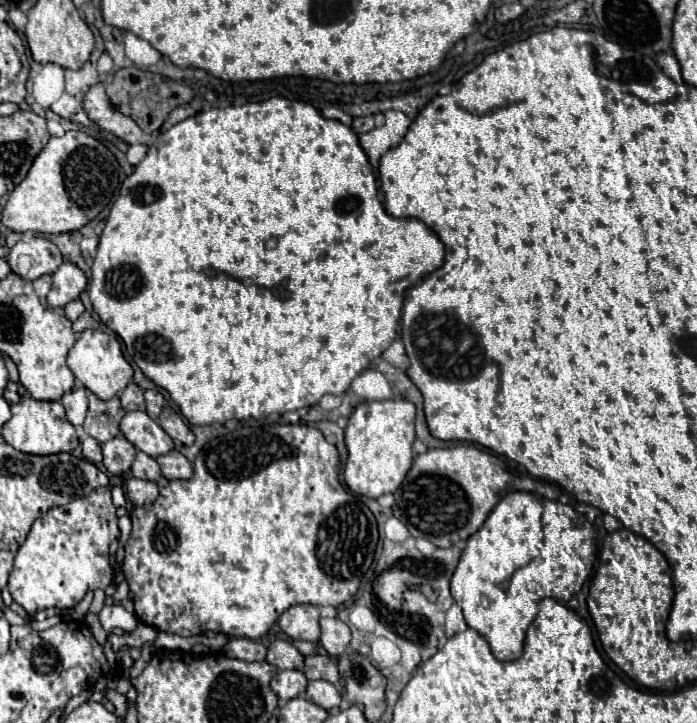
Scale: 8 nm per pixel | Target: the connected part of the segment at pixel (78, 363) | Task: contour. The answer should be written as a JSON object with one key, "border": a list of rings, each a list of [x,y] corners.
{"border":[[[87,329],[81,333],[81,337],[75,341],[75,345],[69,351],[69,359],[67,359],[69,369],[73,371],[73,375],[91,391],[95,393],[99,399],[109,401],[113,399],[117,393],[121,393],[133,379],[133,369],[127,363],[127,359],[121,353],[121,343],[115,335],[99,331],[99,329]]]}

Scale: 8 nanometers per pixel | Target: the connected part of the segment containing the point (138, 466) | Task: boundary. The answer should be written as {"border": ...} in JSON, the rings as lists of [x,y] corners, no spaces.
{"border":[[[137,453],[135,463],[131,465],[131,473],[137,479],[147,479],[147,481],[157,481],[161,477],[161,469],[157,465],[157,461],[145,453]]]}

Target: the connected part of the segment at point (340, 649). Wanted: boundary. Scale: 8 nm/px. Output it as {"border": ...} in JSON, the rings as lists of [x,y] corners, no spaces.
{"border":[[[337,617],[321,619],[321,639],[319,639],[319,643],[325,647],[325,651],[331,657],[345,655],[349,651],[349,643],[351,643],[351,631],[349,631],[347,623],[343,623]]]}

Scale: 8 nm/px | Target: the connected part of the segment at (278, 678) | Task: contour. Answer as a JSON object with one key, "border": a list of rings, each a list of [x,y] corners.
{"border":[[[279,671],[271,679],[271,689],[283,701],[303,695],[305,687],[307,687],[307,677],[301,671]]]}

